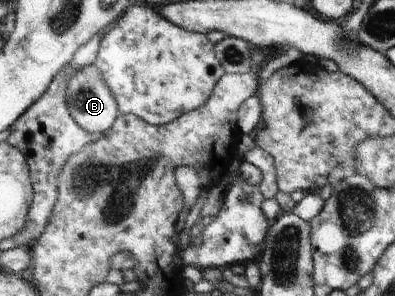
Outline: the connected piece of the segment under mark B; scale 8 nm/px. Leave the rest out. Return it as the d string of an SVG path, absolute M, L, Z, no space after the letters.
M95 63L84 68L76 68L76 74L72 74L72 77L69 86L69 106L74 119L90 133L104 135L112 130L122 112L117 97L106 82L105 73Z

